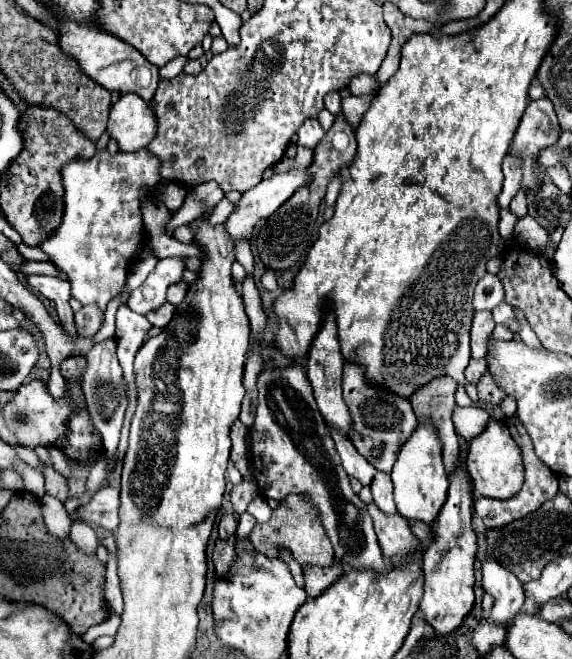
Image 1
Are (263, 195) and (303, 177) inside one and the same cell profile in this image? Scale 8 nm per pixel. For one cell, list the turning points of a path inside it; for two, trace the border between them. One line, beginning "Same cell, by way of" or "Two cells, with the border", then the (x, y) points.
Same cell, by way of (283, 186)

